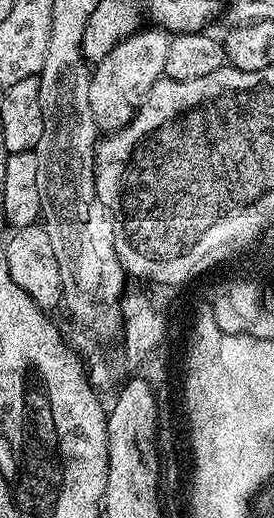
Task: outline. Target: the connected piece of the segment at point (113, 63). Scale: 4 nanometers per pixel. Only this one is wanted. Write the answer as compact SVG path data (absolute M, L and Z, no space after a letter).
M150 28L151 30L136 29L135 33L117 43L112 50L94 67L89 84L89 105L93 108L93 120L95 121L96 131L114 132L125 128L133 120L135 111L143 102L143 97L157 84L159 78L164 77L165 52L169 41L168 31L162 28Z

